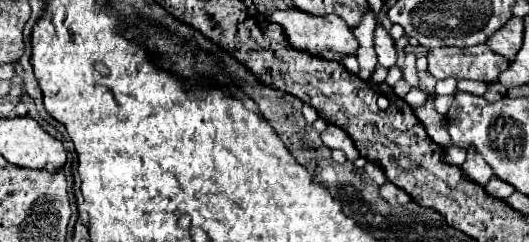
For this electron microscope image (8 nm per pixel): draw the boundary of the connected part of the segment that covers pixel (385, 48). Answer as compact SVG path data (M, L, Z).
M376 23L374 29L374 47L376 47L376 55L378 55L378 63L386 69L392 69L396 65L396 49L394 49L394 41L390 37L390 33L384 29L382 23Z

